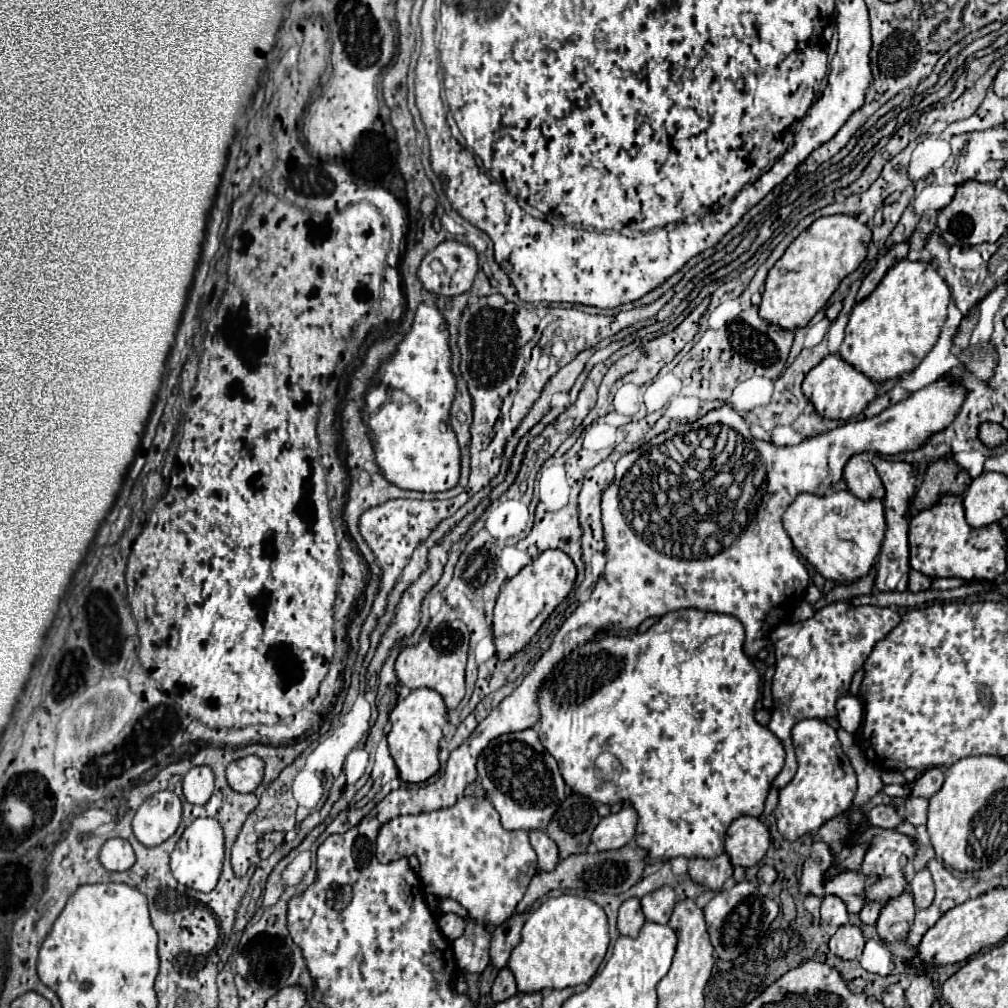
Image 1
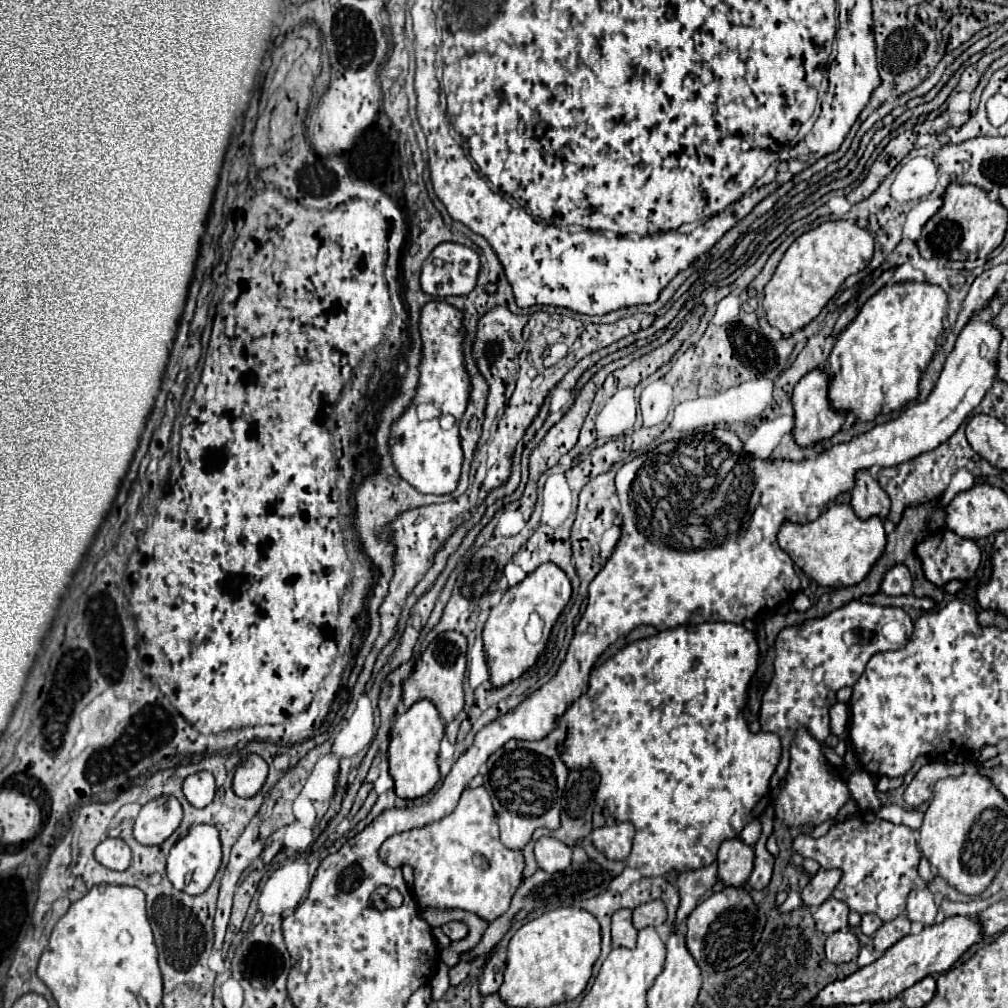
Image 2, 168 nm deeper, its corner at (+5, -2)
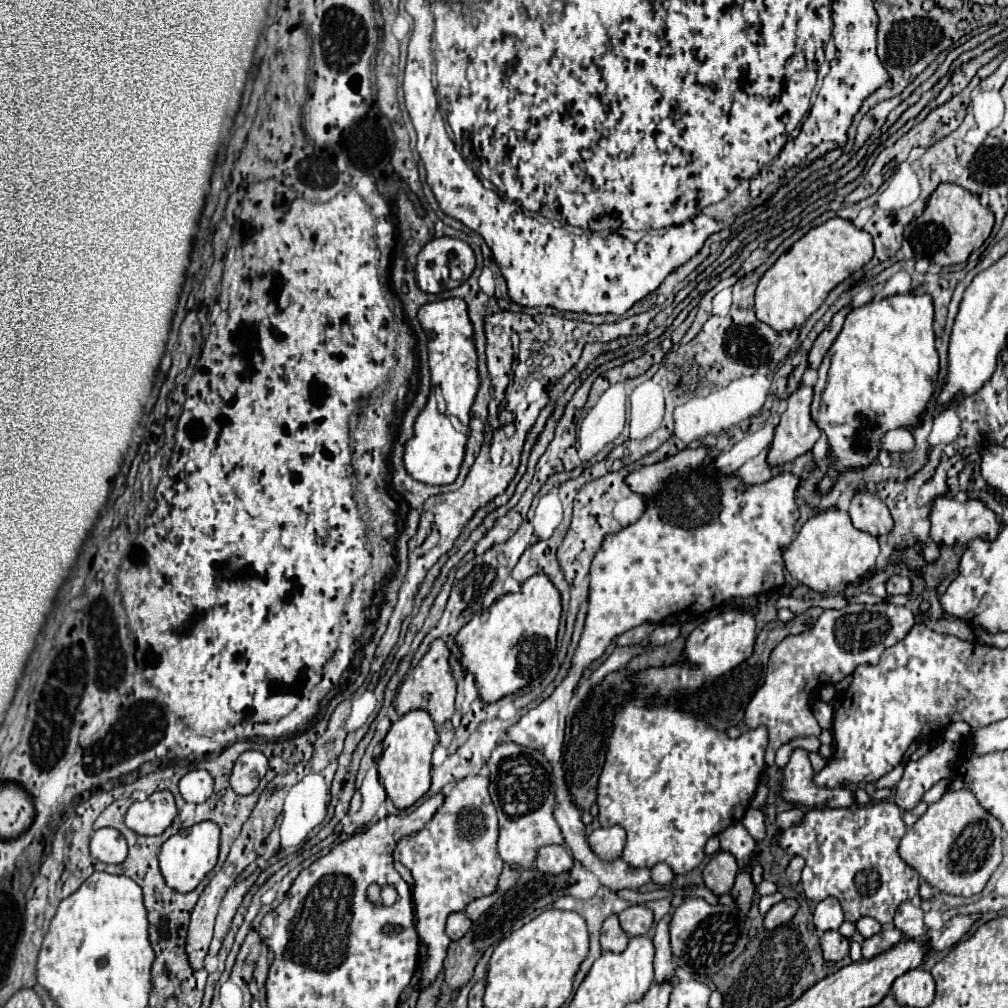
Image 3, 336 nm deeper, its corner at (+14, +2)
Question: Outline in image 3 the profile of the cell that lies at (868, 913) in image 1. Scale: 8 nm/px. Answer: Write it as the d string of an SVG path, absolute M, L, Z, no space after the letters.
M860 917L858 921L856 921L856 929L860 931L860 935L862 937L872 937L876 931L880 931L882 927L880 927L880 923L876 923L876 919L872 919L872 917Z

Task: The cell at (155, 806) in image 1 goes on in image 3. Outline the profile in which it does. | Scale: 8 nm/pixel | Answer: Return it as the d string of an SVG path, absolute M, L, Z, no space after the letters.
M156 791L144 801L130 805L126 827L138 835L160 835L176 817L176 805L170 791Z

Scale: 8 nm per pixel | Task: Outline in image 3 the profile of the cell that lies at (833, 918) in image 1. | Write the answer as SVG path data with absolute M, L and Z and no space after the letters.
M828 897L828 899L824 899L824 901L820 901L816 905L816 909L814 909L814 925L816 925L816 929L834 929L836 931L842 921L844 921L844 915L840 911L838 899Z

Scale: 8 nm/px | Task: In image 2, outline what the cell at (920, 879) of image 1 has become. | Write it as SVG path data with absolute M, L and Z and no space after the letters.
M917 887L911 891L907 899L907 919L921 923L921 925L933 925L937 921L937 905L931 895L931 891L925 887Z

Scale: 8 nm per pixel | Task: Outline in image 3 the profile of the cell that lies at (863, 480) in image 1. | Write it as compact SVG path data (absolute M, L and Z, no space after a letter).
M856 491L856 495L850 501L848 513L856 529L866 531L874 537L878 537L880 533L888 533L892 529L892 515L884 501L878 497L878 493Z

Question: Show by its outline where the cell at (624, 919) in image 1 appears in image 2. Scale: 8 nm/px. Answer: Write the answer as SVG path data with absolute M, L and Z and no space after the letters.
M621 909L613 915L611 923L611 943L613 947L627 947L633 949L637 941L637 929L631 923L631 911Z

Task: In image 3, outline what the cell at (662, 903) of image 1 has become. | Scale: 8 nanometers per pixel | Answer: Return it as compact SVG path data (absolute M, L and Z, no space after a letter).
M632 905L632 907L624 909L618 915L618 919L620 919L620 927L630 937L634 937L634 935L646 935L648 933L648 929L654 923L654 913L644 905Z

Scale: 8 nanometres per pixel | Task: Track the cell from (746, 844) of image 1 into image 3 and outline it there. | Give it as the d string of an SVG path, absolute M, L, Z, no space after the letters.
M718 851L716 855L712 855L710 863L704 869L704 883L716 895L724 895L730 893L730 889L734 887L736 873L738 865L734 855L728 851Z

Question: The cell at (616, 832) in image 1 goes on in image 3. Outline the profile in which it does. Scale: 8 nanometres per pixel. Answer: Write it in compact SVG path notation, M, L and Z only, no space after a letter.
M618 825L614 827L600 827L594 829L588 837L588 843L592 851L604 859L604 861L614 861L622 855L622 849L626 845L626 831Z

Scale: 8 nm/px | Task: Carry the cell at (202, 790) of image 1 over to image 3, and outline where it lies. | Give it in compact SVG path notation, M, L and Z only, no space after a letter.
M190 771L180 779L180 795L188 803L204 803L212 795L214 779L208 771Z

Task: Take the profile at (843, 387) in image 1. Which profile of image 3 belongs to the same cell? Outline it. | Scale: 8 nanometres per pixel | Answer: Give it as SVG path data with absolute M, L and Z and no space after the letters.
M800 385L796 391L790 393L786 411L782 413L768 453L768 463L772 463L772 467L792 461L798 455L810 451L820 439L822 431L810 415L810 403L812 387Z

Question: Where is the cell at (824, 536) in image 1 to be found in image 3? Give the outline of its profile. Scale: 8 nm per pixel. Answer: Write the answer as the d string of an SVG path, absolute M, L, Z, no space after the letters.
M826 509L802 525L796 539L782 549L782 559L794 579L814 591L832 593L868 573L868 569L876 565L878 553L878 539L866 531L856 529L846 511Z

